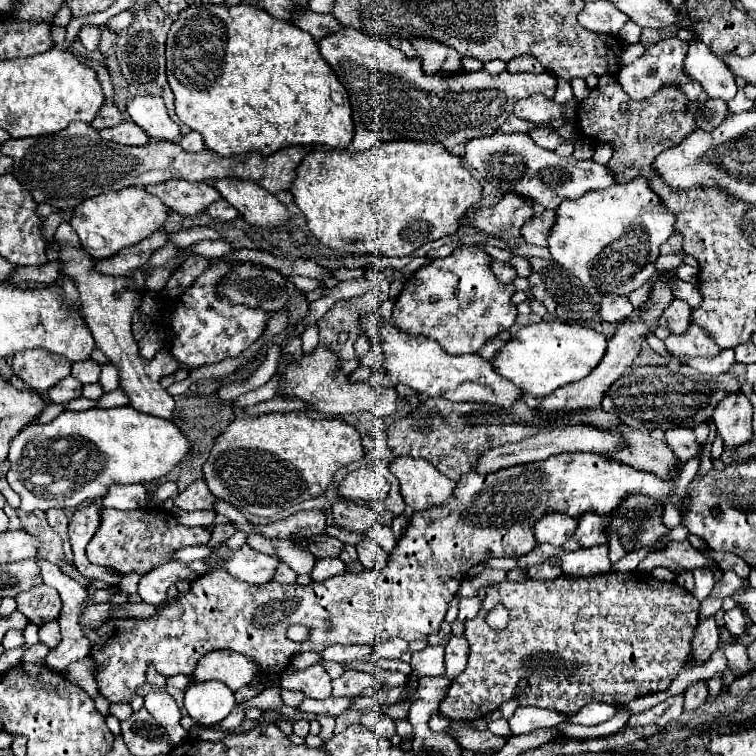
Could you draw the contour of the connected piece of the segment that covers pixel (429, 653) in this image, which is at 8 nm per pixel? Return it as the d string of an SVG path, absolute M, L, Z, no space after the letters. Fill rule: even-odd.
M436 645L436 647L426 647L422 651L412 651L412 659L410 659L410 675L408 675L408 681L406 681L406 689L402 693L402 701L408 699L408 691L410 691L410 685L412 681L428 675L428 677L436 677L436 675L444 675L446 673L446 665L444 665L444 649L442 645Z

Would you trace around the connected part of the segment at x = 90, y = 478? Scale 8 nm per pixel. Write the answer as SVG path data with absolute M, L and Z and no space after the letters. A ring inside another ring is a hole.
M134 407L64 411L52 423L30 423L10 441L8 483L20 495L20 511L48 511L52 507L78 507L84 501L106 495L110 485L158 481L178 465L190 449L188 439L168 419L144 415Z

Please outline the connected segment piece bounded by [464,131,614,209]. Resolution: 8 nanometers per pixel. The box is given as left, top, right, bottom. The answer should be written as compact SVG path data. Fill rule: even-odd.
M494 131L492 135L470 139L464 159L484 181L490 181L500 191L518 193L546 209L556 209L564 199L578 199L586 191L614 185L614 177L606 165L598 165L592 159L578 161L574 157L558 157L554 151L538 147L526 133Z

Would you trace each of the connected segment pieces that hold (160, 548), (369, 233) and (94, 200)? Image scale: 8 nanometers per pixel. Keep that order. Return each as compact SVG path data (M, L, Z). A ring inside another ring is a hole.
M148 507L148 509L136 509L136 511L104 509L98 533L92 537L86 551L88 551L88 559L94 565L114 569L122 575L126 573L146 575L150 569L156 569L158 565L170 561L174 551L182 547L206 545L208 541L210 541L208 529L186 527L160 507Z
M388 141L388 143L382 143L382 145L376 145L376 147L370 147L366 151L348 151L348 149L340 149L340 151L322 151L322 149L312 149L304 159L302 163L298 165L296 169L298 177L296 181L292 183L290 187L290 193L294 195L294 203L304 211L306 215L306 221L308 221L308 227L312 231L312 235L326 247L330 249L336 249L336 251L344 251L344 253L350 253L353 256L360 256L366 254L374 254L386 257L408 257L412 255L412 251L416 251L418 247L430 243L430 241L436 241L436 239L442 239L450 233L454 233L458 227L460 227L460 221L464 219L464 215L468 213L468 209L476 207L482 199L482 187L480 183L472 177L472 173L468 169L462 167L460 163L460 157L448 153L442 143L436 143L436 141L430 141L430 143L420 143L420 141Z
M126 187L122 191L114 193L104 193L98 197L90 197L82 201L74 211L70 225L76 231L80 245L96 259L106 259L118 253L124 247L136 245L154 231L162 229L166 221L168 209L158 201L158 197L146 193L144 189L138 187Z

